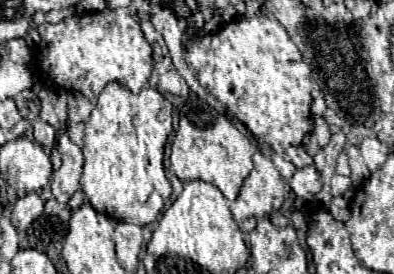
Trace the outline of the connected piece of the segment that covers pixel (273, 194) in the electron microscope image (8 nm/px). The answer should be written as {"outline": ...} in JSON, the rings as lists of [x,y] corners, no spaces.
{"outline":[[[261,152],[253,154],[253,164],[255,168],[245,178],[237,200],[231,204],[231,212],[237,222],[243,222],[249,216],[275,216],[285,200],[287,184],[275,164]]]}

